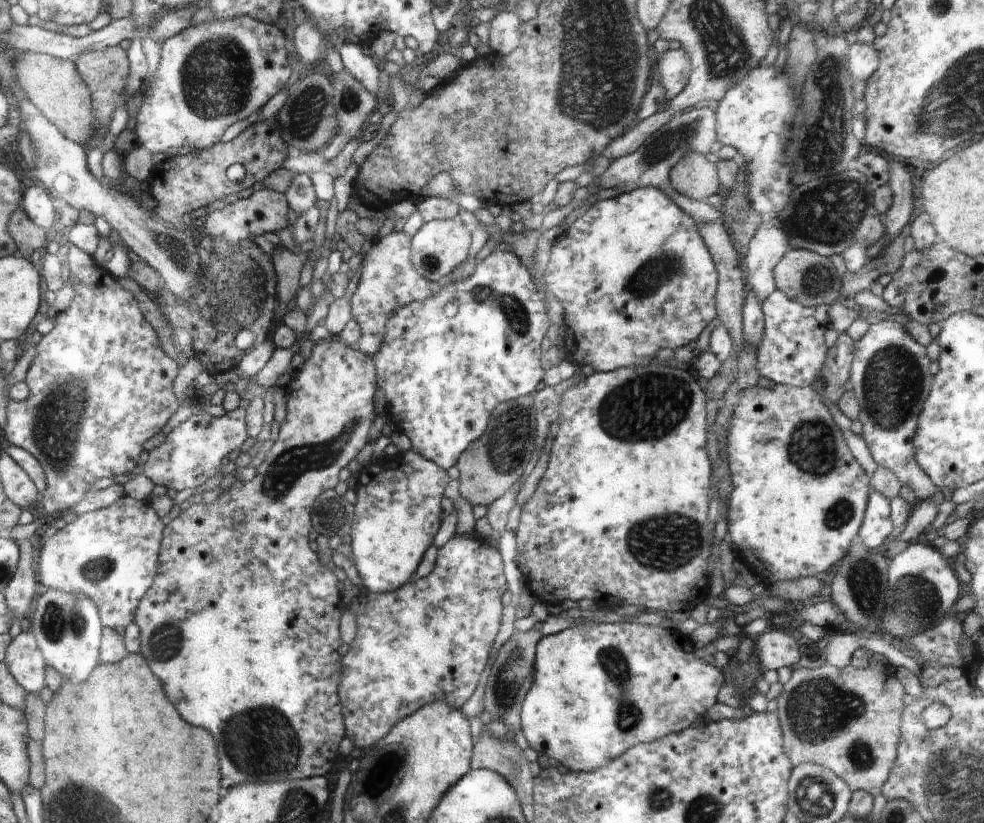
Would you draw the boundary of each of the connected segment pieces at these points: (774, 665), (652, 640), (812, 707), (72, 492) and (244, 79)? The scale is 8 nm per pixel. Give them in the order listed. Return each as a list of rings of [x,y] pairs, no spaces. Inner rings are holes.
[[[781,630],[764,632],[756,639],[755,650],[760,656],[760,664],[768,670],[788,668],[800,661],[803,653],[801,641],[792,633]]]
[[[632,622],[616,624],[598,623],[590,626],[579,625],[557,634],[543,636],[535,649],[534,679],[532,680],[530,690],[524,696],[524,701],[520,708],[521,731],[524,733],[528,745],[537,753],[547,754],[553,764],[562,770],[592,772],[592,770],[598,770],[600,766],[608,766],[612,760],[616,760],[618,756],[622,756],[624,752],[627,752],[636,744],[661,740],[664,736],[684,731],[688,726],[693,726],[696,718],[704,716],[706,710],[710,710],[716,704],[716,700],[718,700],[716,696],[718,696],[718,690],[724,684],[724,678],[722,678],[721,670],[716,670],[714,666],[710,666],[703,659],[696,658],[689,645],[689,638],[684,637],[686,642],[682,643],[678,640],[680,638],[678,632],[674,634],[668,628],[644,626]]]
[[[827,663],[822,668],[798,668],[792,678],[784,683],[784,692],[777,698],[776,716],[783,732],[783,751],[791,760],[792,766],[810,763],[828,768],[838,778],[846,782],[850,792],[864,790],[873,798],[880,794],[882,784],[887,783],[896,760],[896,746],[900,737],[900,712],[904,710],[902,696],[904,688],[892,674],[894,668],[884,671],[872,668],[834,668]]]
[[[67,242],[67,244],[69,246],[69,264],[67,270],[71,275],[71,279],[68,279],[68,281],[72,283],[75,289],[75,297],[70,307],[58,316],[58,323],[55,325],[53,331],[43,336],[40,345],[38,345],[38,358],[34,360],[26,381],[31,390],[31,395],[26,400],[20,402],[12,399],[8,408],[9,424],[3,431],[12,445],[20,446],[28,450],[31,454],[34,454],[46,470],[49,488],[44,493],[43,505],[40,508],[40,512],[46,520],[72,512],[72,508],[81,504],[89,491],[111,482],[116,476],[132,474],[136,470],[136,466],[138,466],[144,450],[146,451],[146,444],[163,432],[168,422],[170,422],[170,418],[180,410],[180,406],[184,403],[178,399],[176,392],[174,392],[174,384],[176,384],[176,378],[180,374],[181,361],[183,360],[170,357],[164,351],[162,338],[160,338],[156,326],[147,320],[147,316],[144,316],[138,296],[134,292],[130,292],[128,288],[124,288],[112,273],[98,266],[94,262],[95,258],[90,256],[88,252],[84,252],[80,246],[76,246],[72,242]]]
[[[238,16],[198,24],[170,38],[161,50],[161,61],[154,80],[144,87],[144,102],[135,128],[137,141],[153,154],[172,148],[210,149],[222,140],[226,130],[240,118],[248,118],[280,92],[292,68],[288,66],[286,38],[278,26],[262,24],[250,16]]]

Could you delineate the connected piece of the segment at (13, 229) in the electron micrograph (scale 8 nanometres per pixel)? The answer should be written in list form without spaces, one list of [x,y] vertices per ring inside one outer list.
[[[24,204],[14,212],[14,216],[10,220],[9,230],[18,242],[19,255],[25,258],[32,258],[34,252],[45,252],[49,246],[47,229],[30,218]]]

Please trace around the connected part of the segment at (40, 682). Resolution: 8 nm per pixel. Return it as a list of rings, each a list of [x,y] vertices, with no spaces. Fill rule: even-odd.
[[[32,630],[13,639],[6,662],[18,683],[29,694],[40,694],[48,685],[47,660]]]

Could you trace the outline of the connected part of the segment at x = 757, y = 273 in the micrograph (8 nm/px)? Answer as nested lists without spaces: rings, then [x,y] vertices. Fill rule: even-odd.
[[[775,216],[766,217],[752,240],[750,240],[744,258],[744,272],[746,272],[746,280],[748,280],[748,292],[754,292],[761,303],[776,289],[774,268],[789,249],[790,242],[788,242],[784,230],[780,228],[780,222],[776,220]]]

